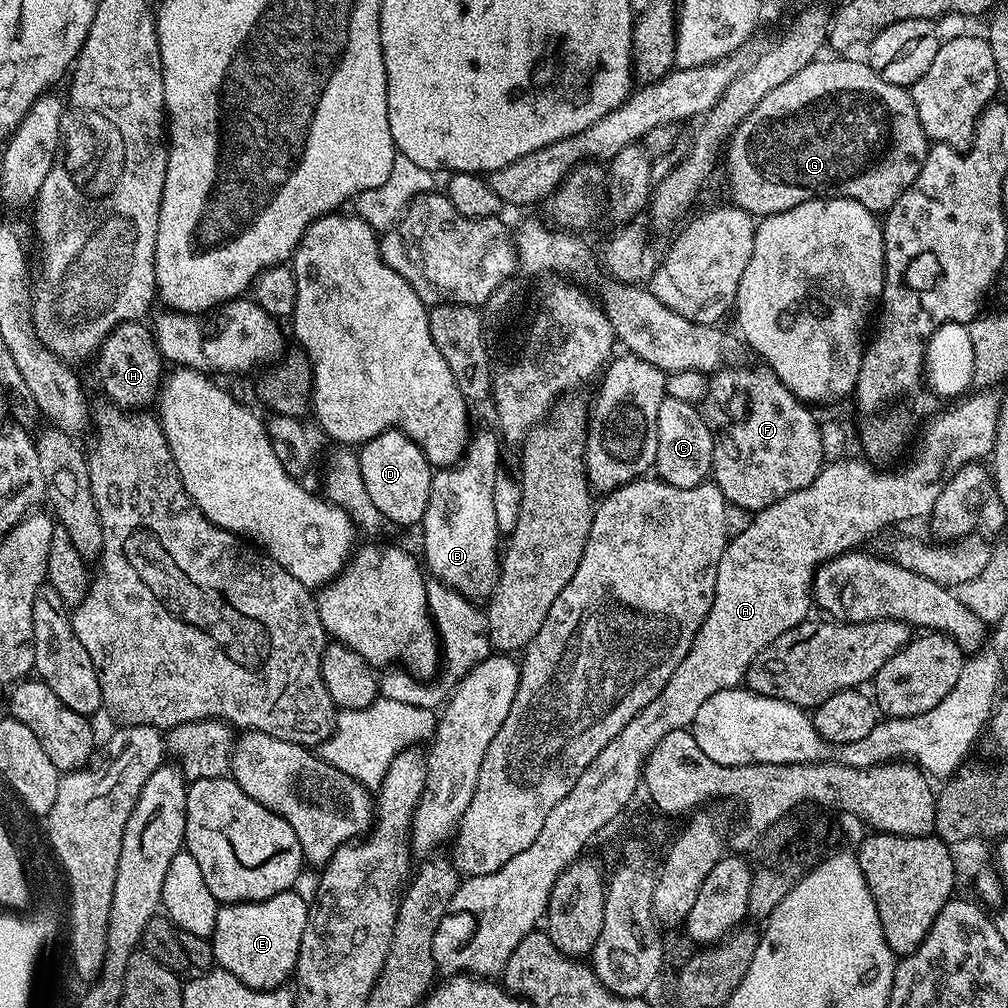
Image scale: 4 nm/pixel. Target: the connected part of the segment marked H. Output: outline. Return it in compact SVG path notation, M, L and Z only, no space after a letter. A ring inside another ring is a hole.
M127 320L114 330L100 343L99 352L95 353L96 376L100 379L100 388L105 392L107 399L119 408L125 410L144 410L149 407L148 403L157 399L160 385L166 375L166 364L160 352L156 349L156 338L151 327L148 328L140 320Z

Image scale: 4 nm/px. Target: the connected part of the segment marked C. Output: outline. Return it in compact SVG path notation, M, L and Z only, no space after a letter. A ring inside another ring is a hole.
M665 395L658 409L658 454L654 472L670 486L693 488L705 483L712 471L712 435L695 404L678 402Z

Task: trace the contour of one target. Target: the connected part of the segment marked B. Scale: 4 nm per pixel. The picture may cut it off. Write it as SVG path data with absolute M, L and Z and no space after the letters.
M484 431L488 432L480 432L477 436L475 433L469 439L464 455L451 468L433 471L430 502L426 502L422 521L422 560L427 571L432 571L435 579L467 598L491 596L500 573L498 549L502 544L502 532L500 536L500 520L496 517L496 467L500 464L502 444L495 431Z

